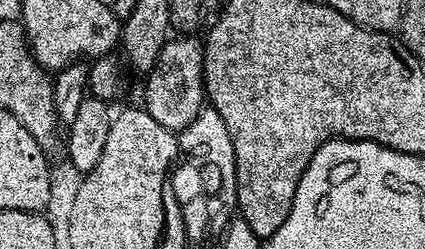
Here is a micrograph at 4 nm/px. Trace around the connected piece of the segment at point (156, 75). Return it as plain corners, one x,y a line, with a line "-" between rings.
180,34
168,39
156,59
156,65
147,73
148,85
144,88
144,111
161,126
174,133
181,133
194,118
198,118
201,108
205,107
204,94
204,50
201,41
192,34

